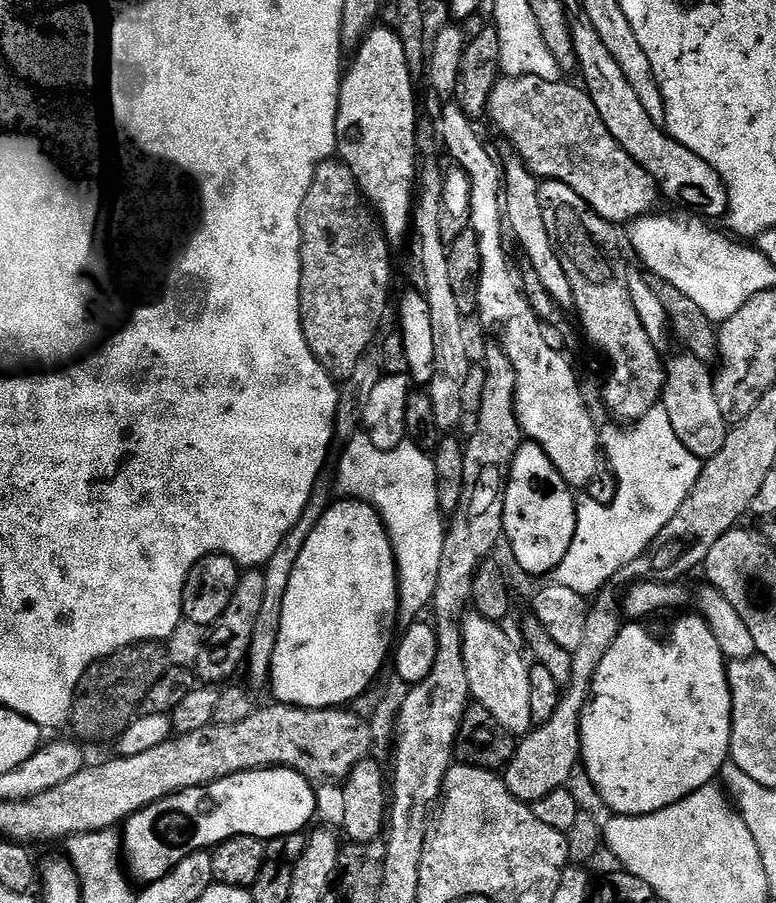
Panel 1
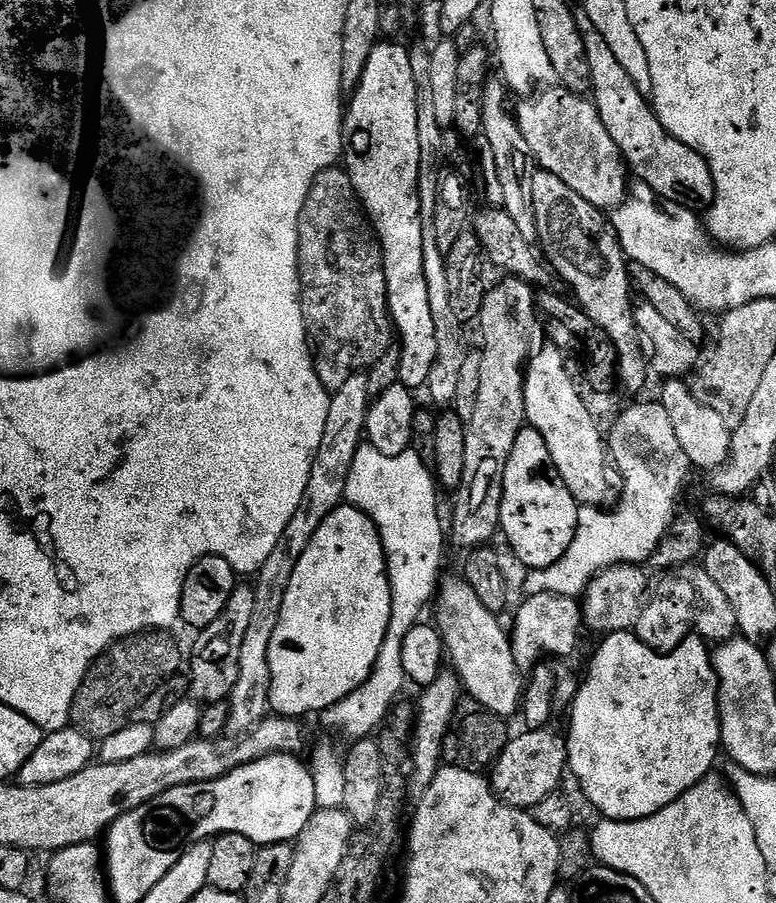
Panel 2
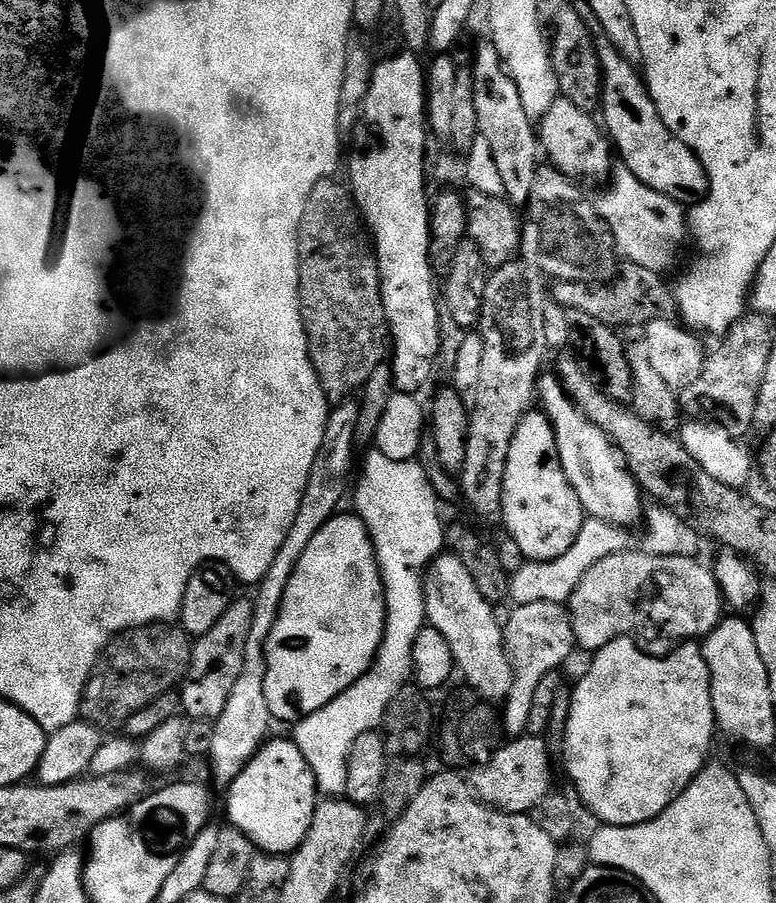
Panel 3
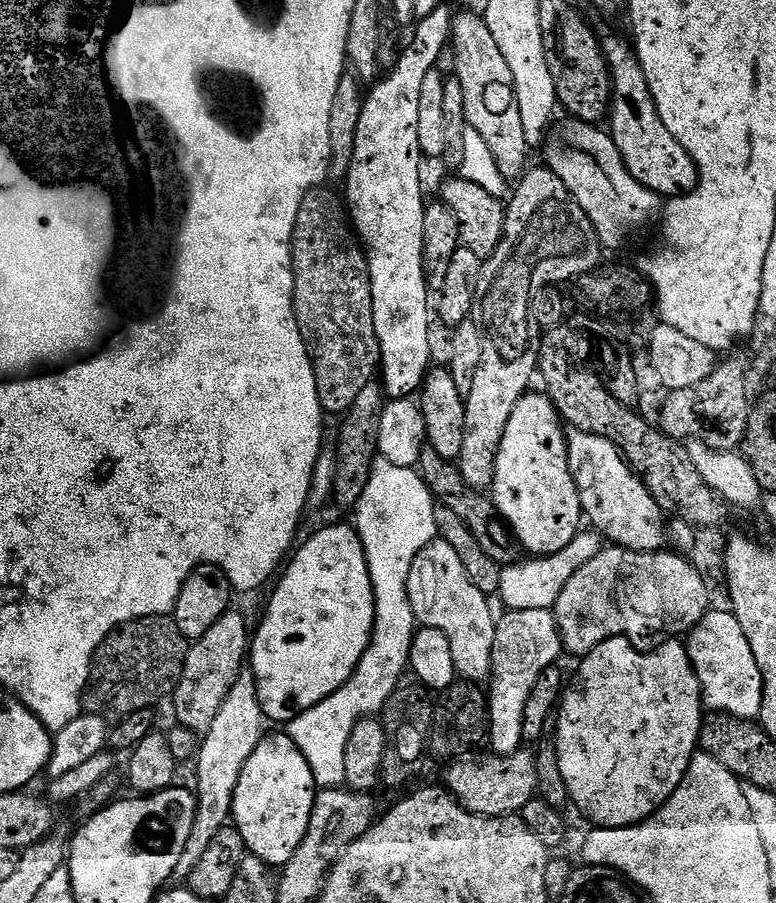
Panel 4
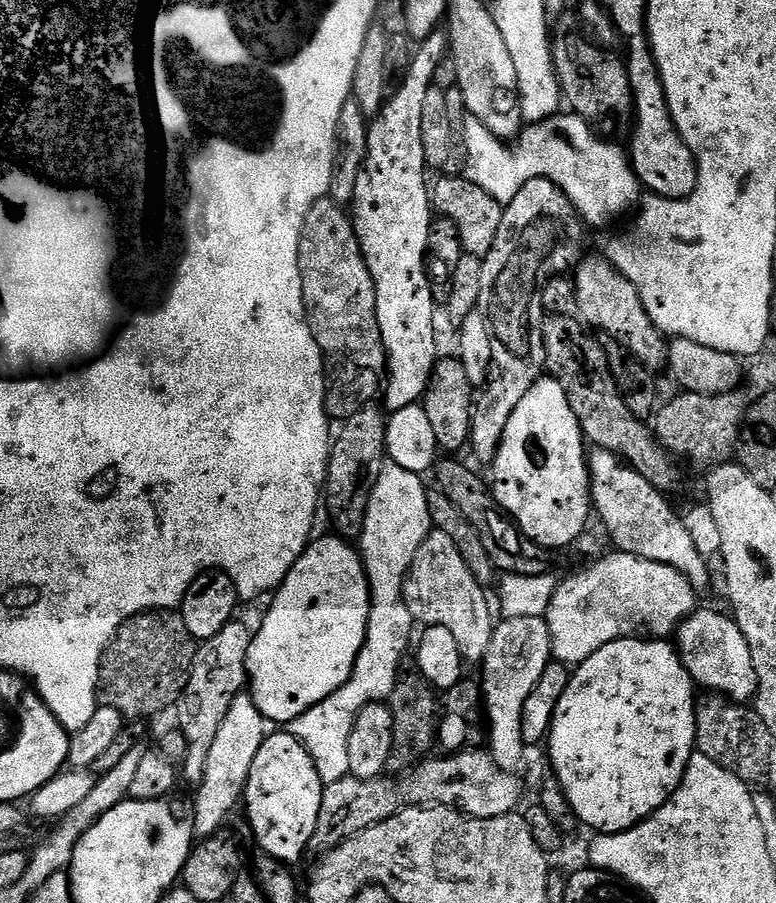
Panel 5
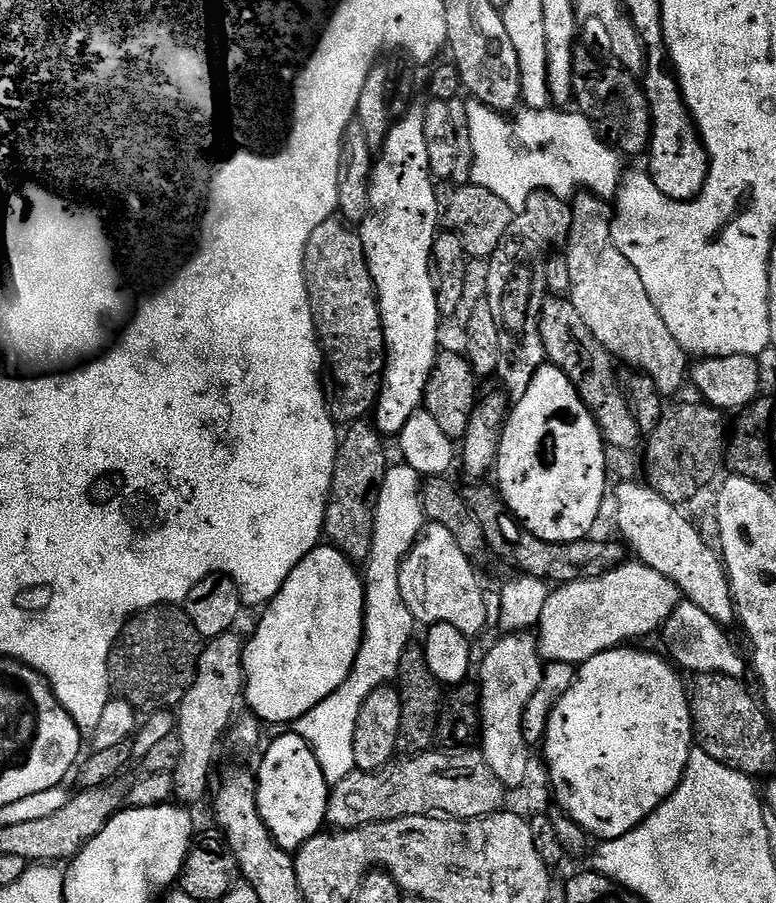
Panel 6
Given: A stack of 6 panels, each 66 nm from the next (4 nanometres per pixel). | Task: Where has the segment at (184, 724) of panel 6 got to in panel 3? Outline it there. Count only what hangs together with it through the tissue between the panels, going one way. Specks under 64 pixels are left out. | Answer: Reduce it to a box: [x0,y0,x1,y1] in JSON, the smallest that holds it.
[179,599,253,718]

